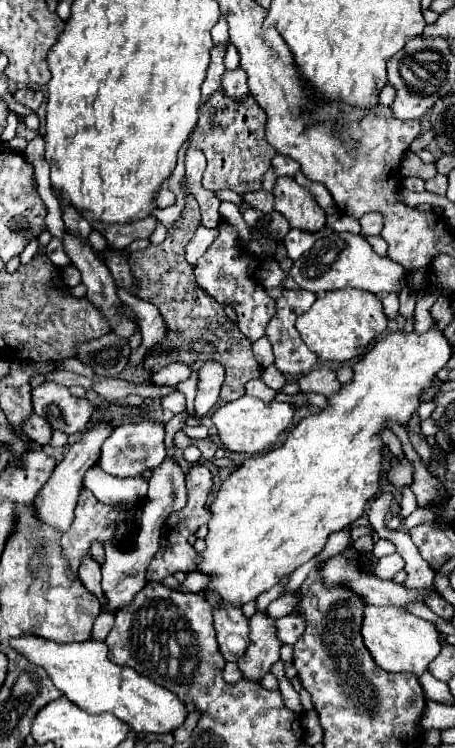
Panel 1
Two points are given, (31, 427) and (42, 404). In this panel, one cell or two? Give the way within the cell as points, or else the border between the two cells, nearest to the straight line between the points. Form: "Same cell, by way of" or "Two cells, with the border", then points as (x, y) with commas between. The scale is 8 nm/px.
Two cells, with the border (34, 411), (39, 416), (42, 416), (50, 424), (50, 427), (54, 429)

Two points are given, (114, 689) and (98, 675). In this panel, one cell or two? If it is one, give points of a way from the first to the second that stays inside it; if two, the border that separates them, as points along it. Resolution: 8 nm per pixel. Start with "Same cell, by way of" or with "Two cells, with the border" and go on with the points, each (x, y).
Same cell, by way of (105, 684)

